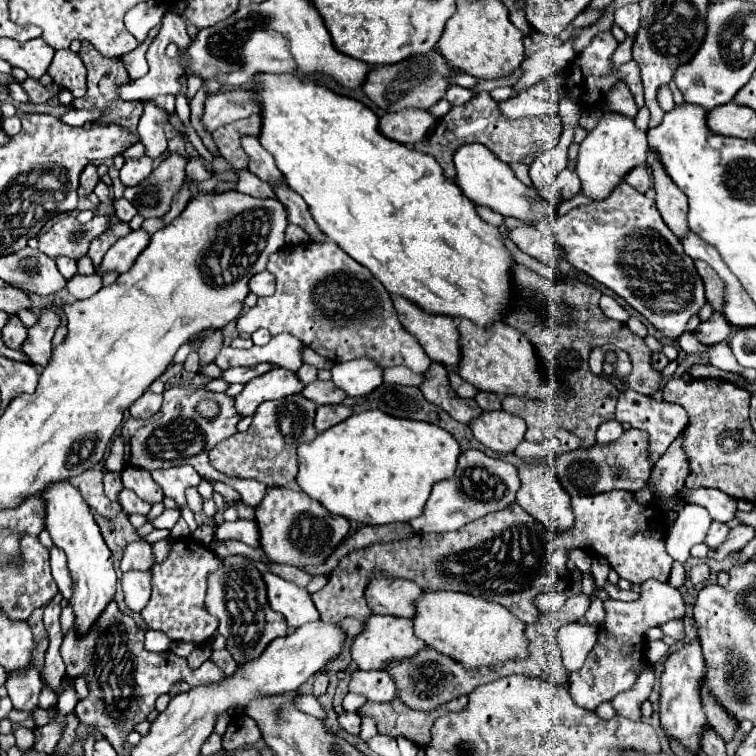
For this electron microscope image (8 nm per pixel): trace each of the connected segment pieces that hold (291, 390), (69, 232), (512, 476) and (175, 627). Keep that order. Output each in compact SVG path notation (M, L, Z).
M272 368L270 372L250 380L242 394L236 396L236 410L240 416L252 416L252 412L268 400L286 398L290 394L300 394L304 384L298 380L296 372L286 368Z
M66 216L62 220L58 220L52 228L48 228L40 238L40 250L50 256L50 258L58 258L58 256L66 256L70 260L80 260L82 256L86 256L90 242L98 236L102 236L110 226L110 218L108 216L94 216L90 222L80 224L76 220L76 216Z
M466 450L458 458L458 468L454 472L454 478L450 476L434 484L432 494L424 506L424 512L418 518L410 520L408 524L416 534L458 530L464 524L478 520L490 512L508 508L510 504L516 502L518 490L520 490L520 478L512 464L500 458L490 458L480 450Z
M182 538L182 540L174 540L172 548L168 552L168 558L154 564L152 568L152 598L148 602L148 606L142 610L142 618L146 622L146 626L150 630L160 630L164 632L172 642L192 642L196 646L206 644L210 640L210 636L216 632L218 628L218 620L214 620L214 616L210 616L204 608L202 602L206 598L206 576L218 566L218 556L206 548L204 544L190 540L190 538Z

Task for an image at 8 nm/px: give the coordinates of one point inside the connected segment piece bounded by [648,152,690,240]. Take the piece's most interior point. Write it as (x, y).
(672, 203)

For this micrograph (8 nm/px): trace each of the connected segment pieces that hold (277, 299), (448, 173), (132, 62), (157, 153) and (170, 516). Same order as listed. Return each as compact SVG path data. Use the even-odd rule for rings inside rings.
M302 242L296 246L284 246L270 256L268 272L276 276L276 292L268 298L258 298L258 304L238 318L238 332L252 334L258 328L266 328L272 336L288 332L292 336L298 336L316 354L326 356L332 362L372 358L382 368L408 366L412 372L426 372L430 368L432 360L426 356L424 348L398 322L390 294L382 288L382 284L378 284L378 280L374 280L374 276L364 266L360 266L342 248L338 248L338 244Z
M490 94L474 96L466 106L454 106L444 118L440 118L438 128L434 128L428 142L418 142L412 148L436 158L436 162L444 168L444 176L454 180L454 162L452 156L462 144L484 144L494 152L494 156L506 164L512 162L532 162L532 156L544 154L546 150L554 148L562 134L562 122L558 116L542 116L542 118L520 118L510 120L506 118L498 104L490 98Z
M160 26L152 28L145 41L136 50L122 56L122 61L130 72L130 79L136 80L147 74L149 66L145 55L152 40L158 34L159 28Z
M152 102L144 106L144 116L138 124L138 134L142 138L142 144L146 146L146 154L156 160L162 158L168 150L166 136L164 136L164 124L170 120L170 114L156 108Z
M164 510L158 518L150 520L150 524L154 528L166 528L166 530L172 530L172 526L178 522L180 518L180 510Z

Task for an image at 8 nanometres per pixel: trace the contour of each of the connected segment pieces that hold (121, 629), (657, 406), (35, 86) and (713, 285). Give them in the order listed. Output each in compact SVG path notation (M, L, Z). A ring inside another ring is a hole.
M112 602L98 618L94 632L90 632L86 640L74 640L74 630L70 630L60 646L60 654L66 664L66 676L82 676L90 688L90 696L80 700L76 706L78 720L88 728L98 730L116 748L116 752L122 752L126 736L134 730L132 726L146 720L146 716L154 710L158 696L168 694L176 682L184 680L190 686L206 686L224 680L224 672L212 660L206 660L198 670L192 670L186 658L172 652L146 652L144 632L130 616L124 616L116 608L116 602Z
M624 388L626 392L620 394L618 398L618 406L616 406L616 420L620 424L630 424L632 428L640 428L646 430L650 434L650 464L654 464L654 460L658 460L658 456L662 456L668 446L682 434L682 430L688 424L688 416L686 410L678 404L670 404L664 400L654 400L652 396L644 396L644 394L636 394L630 388Z
M28 78L26 82L22 82L22 86L24 86L26 94L30 96L30 102L34 102L34 104L48 102L50 98L54 98L56 94L60 94L60 90L64 88L64 86L56 84L56 82L52 82L50 86L42 86L42 84L40 84L38 80L34 80L34 78Z
M696 260L696 270L704 280L708 302L712 304L714 310L722 310L722 288L724 288L724 284L722 284L720 276L702 260Z

